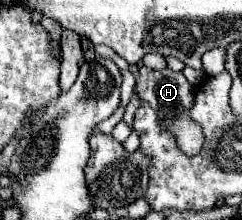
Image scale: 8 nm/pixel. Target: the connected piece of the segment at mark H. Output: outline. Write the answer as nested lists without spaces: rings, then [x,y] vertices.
[[[146,66],[140,68],[138,78],[136,78],[136,96],[140,96],[148,106],[152,106],[162,122],[166,124],[166,128],[170,128],[178,140],[178,146],[182,148],[190,148],[190,150],[200,150],[202,142],[204,142],[204,134],[202,128],[190,120],[190,106],[194,104],[194,96],[192,96],[192,86],[190,82],[184,78],[182,72],[174,72],[170,68],[164,70],[150,70]]]

